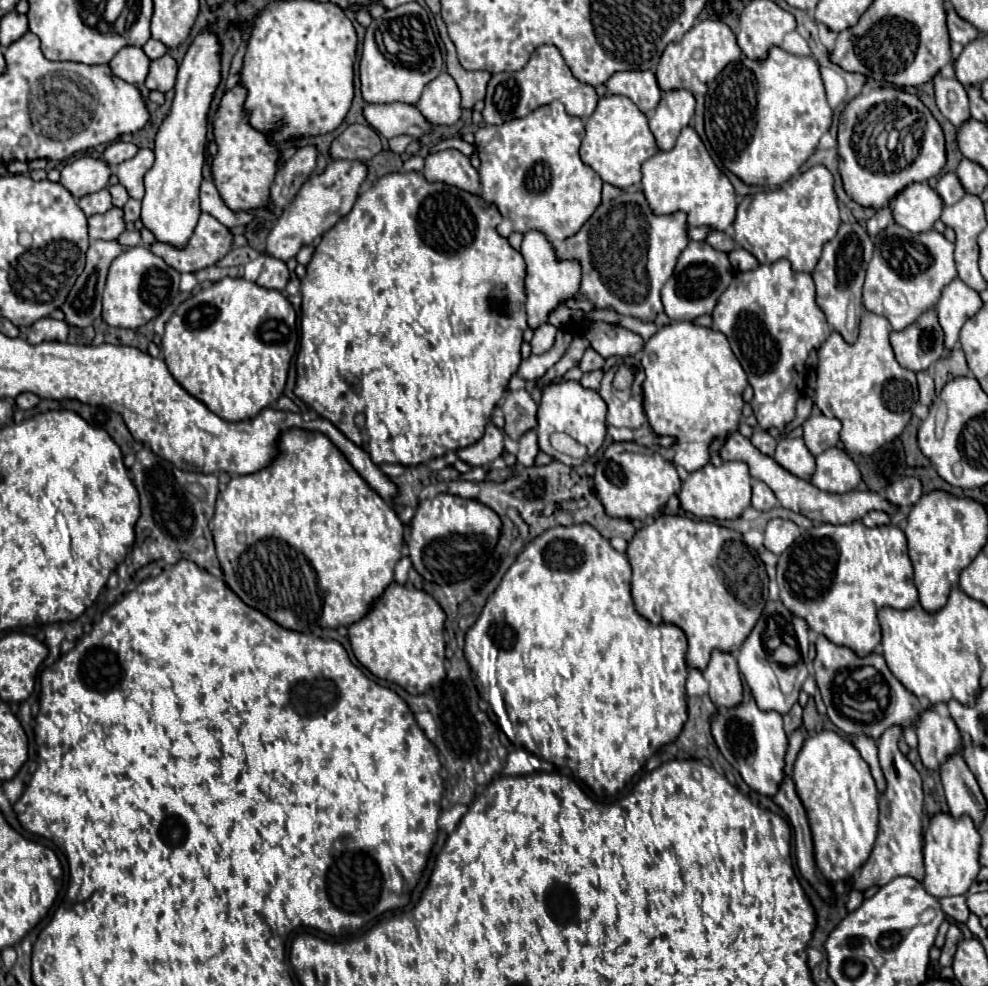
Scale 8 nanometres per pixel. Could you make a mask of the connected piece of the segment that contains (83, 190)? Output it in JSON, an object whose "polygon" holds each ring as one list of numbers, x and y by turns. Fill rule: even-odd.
{"polygon":[[81,157,61,169,61,185,67,187,75,199,105,189,109,177,111,167,103,159,93,157]]}

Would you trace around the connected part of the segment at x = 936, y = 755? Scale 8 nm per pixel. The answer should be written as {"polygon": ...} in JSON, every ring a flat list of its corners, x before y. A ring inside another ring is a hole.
{"polygon":[[927,707,917,721,917,737,919,737,919,755,927,769,939,769,939,765,953,753,961,751,961,733,953,719,943,719,933,707]]}

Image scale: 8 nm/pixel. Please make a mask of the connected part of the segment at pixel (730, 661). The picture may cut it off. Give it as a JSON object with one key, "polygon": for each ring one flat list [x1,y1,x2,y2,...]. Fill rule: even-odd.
{"polygon":[[715,649,709,665,703,669,703,677,709,681,709,697,717,707,735,707,743,699,743,687,733,653]]}

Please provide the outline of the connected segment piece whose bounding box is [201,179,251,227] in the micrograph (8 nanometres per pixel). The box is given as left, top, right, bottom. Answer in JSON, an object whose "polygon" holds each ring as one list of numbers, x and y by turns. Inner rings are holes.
{"polygon":[[203,181,201,183,201,209,205,213,211,213,219,223,223,223,225,227,233,227,233,225,247,225,251,221,251,217,247,213,233,213,221,199,219,191,215,189,213,181]]}

